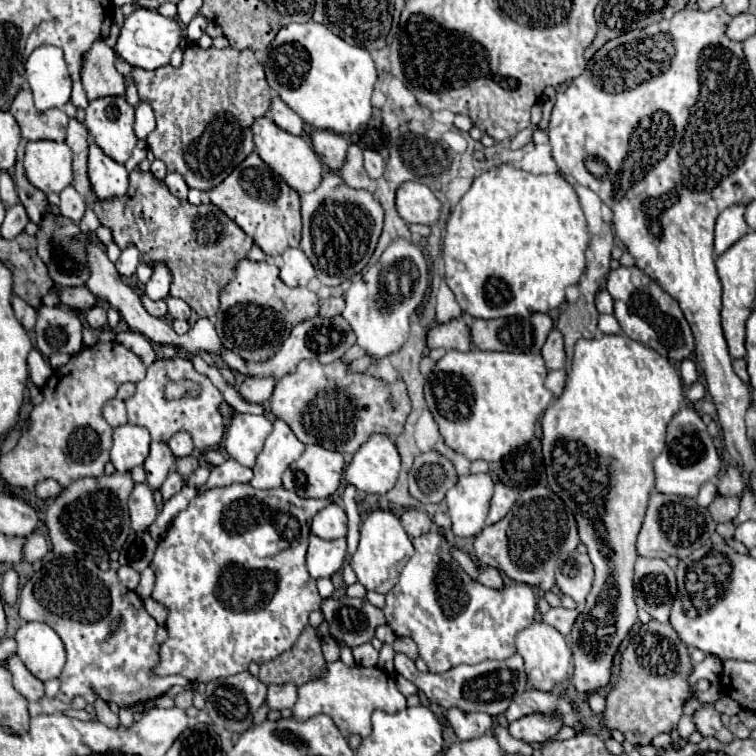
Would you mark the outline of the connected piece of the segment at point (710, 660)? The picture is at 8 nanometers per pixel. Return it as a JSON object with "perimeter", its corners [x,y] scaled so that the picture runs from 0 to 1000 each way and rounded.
{"perimeter":[[[937,866],[929,877],[918,880],[913,896],[910,896],[910,906],[918,909],[923,898],[935,898],[940,903],[951,902],[955,892],[955,874],[944,866]]]}

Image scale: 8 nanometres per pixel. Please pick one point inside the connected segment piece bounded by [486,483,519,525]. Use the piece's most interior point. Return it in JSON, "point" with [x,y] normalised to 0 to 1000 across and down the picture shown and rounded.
{"point":[667,657]}

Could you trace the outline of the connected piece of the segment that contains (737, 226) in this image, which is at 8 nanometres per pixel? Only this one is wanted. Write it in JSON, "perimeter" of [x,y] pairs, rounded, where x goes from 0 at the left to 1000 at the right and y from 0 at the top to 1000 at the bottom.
{"perimeter":[[[968,271],[958,276],[947,290],[947,316],[944,316],[944,332],[947,337],[958,335],[966,324],[971,324],[981,311],[992,306],[992,300],[984,292],[987,271]]]}

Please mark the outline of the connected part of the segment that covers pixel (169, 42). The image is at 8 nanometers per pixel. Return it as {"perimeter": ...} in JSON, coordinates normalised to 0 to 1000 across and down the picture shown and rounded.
{"perimeter":[[[180,9],[177,17],[172,22],[167,22],[151,67],[159,78],[172,83],[175,89],[209,91],[214,86],[225,83],[225,73],[235,60],[238,60],[238,36],[235,36],[233,25],[220,25],[209,15]]]}

